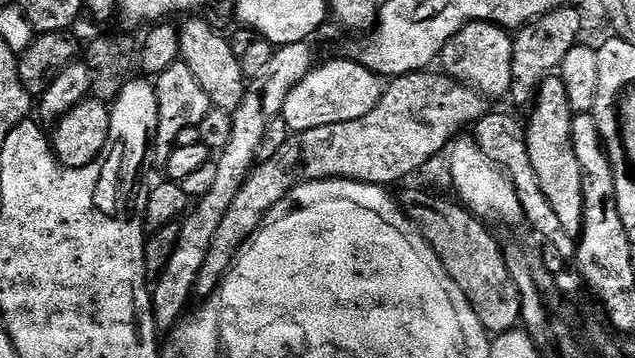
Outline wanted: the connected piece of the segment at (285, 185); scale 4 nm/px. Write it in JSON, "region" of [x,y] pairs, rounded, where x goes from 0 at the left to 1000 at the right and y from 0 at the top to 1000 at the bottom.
{"region":[[[679,196],[654,198],[644,209],[625,209],[616,223],[611,246],[603,246],[598,279],[576,316],[576,327],[557,327],[557,338],[532,338],[526,349],[507,349],[501,360],[482,360],[471,372],[455,374],[450,405],[431,427],[431,439],[414,447],[398,466],[391,500],[375,528],[375,550],[362,561],[362,584],[356,584],[356,606],[343,626],[337,665],[331,673],[331,696],[324,704],[324,729],[318,757],[312,763],[307,832],[326,841],[343,807],[354,765],[378,690],[416,623],[424,589],[430,587],[444,550],[450,550],[471,511],[501,508],[504,500],[554,500],[557,508],[613,517],[661,478],[693,419],[698,425],[707,408],[713,383],[728,355],[748,349],[759,324],[770,318],[772,288],[754,254],[731,240],[707,209],[688,204],[679,209]]]}

